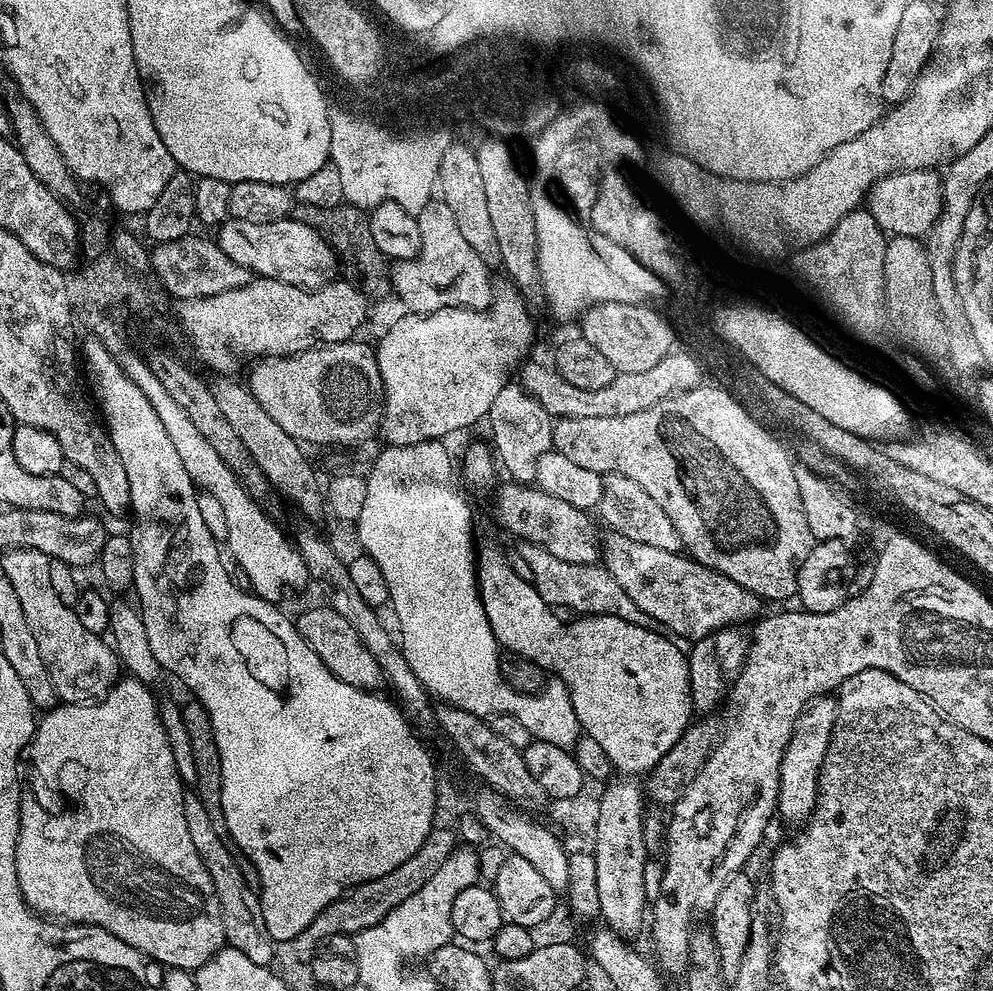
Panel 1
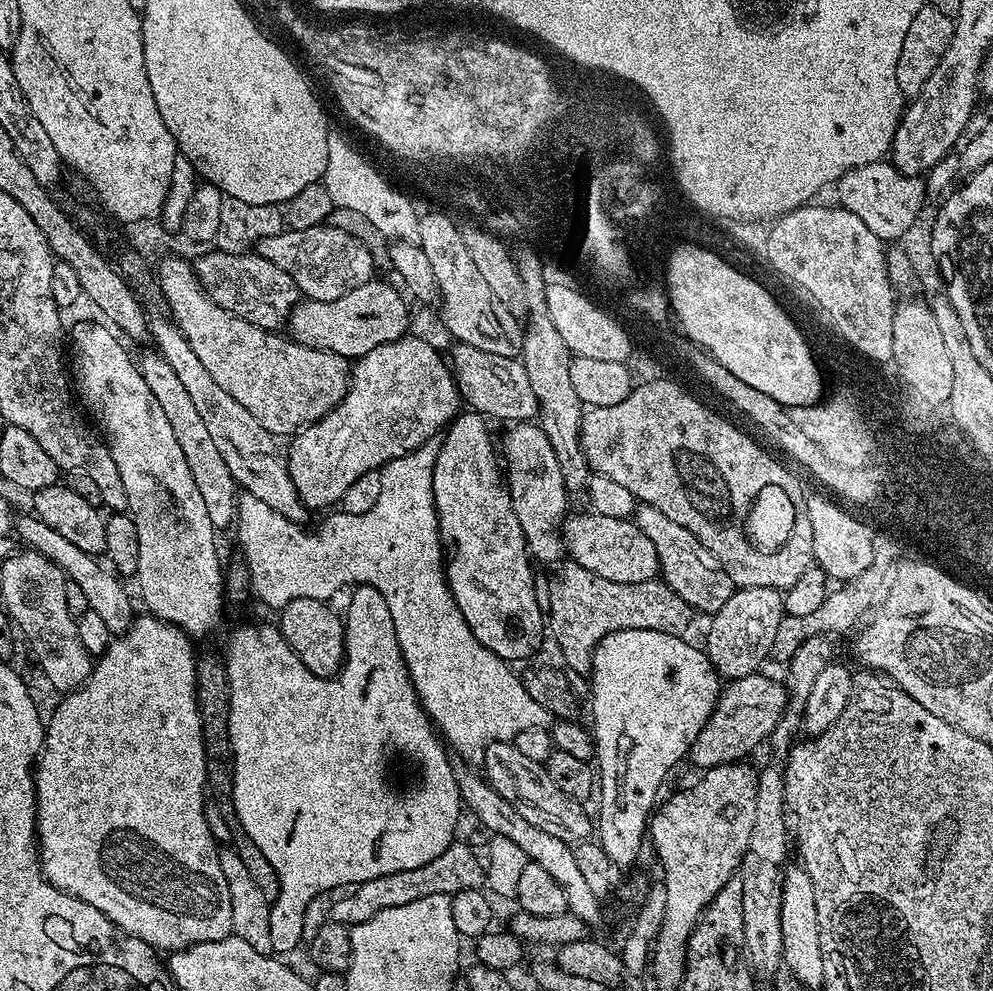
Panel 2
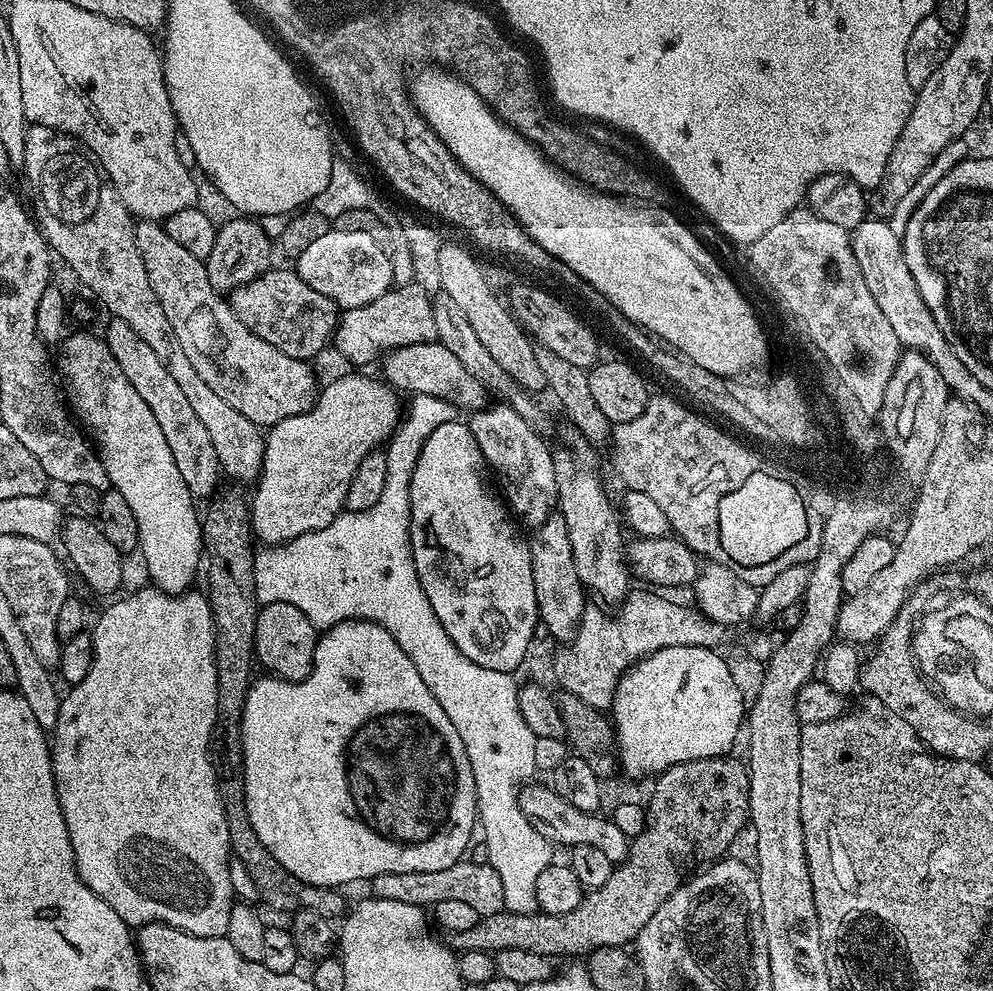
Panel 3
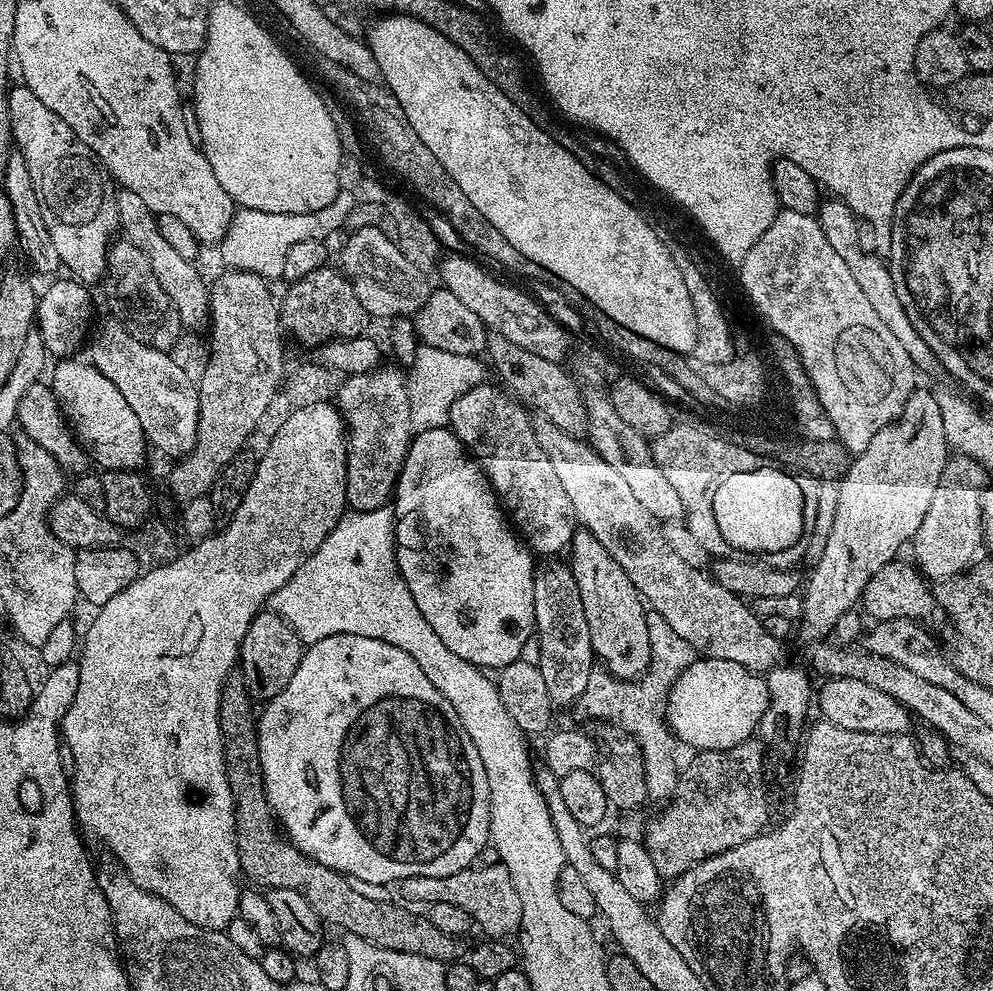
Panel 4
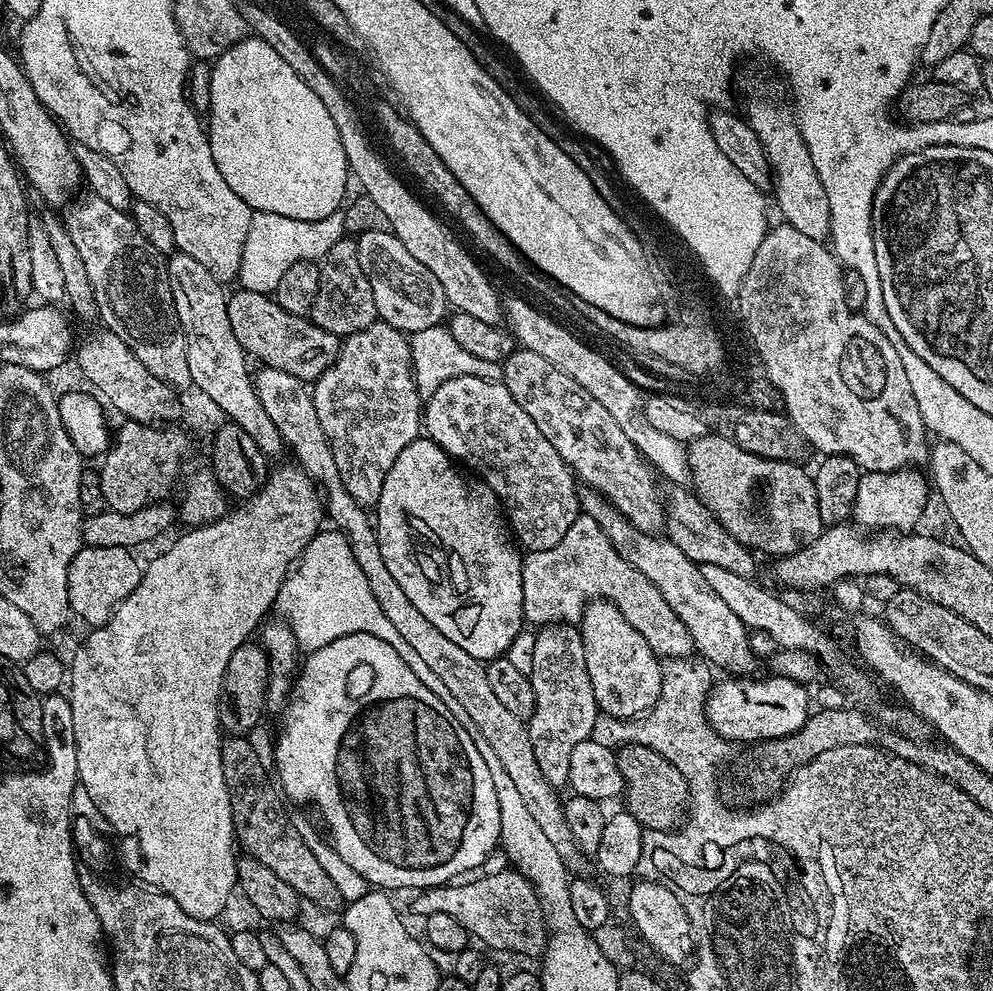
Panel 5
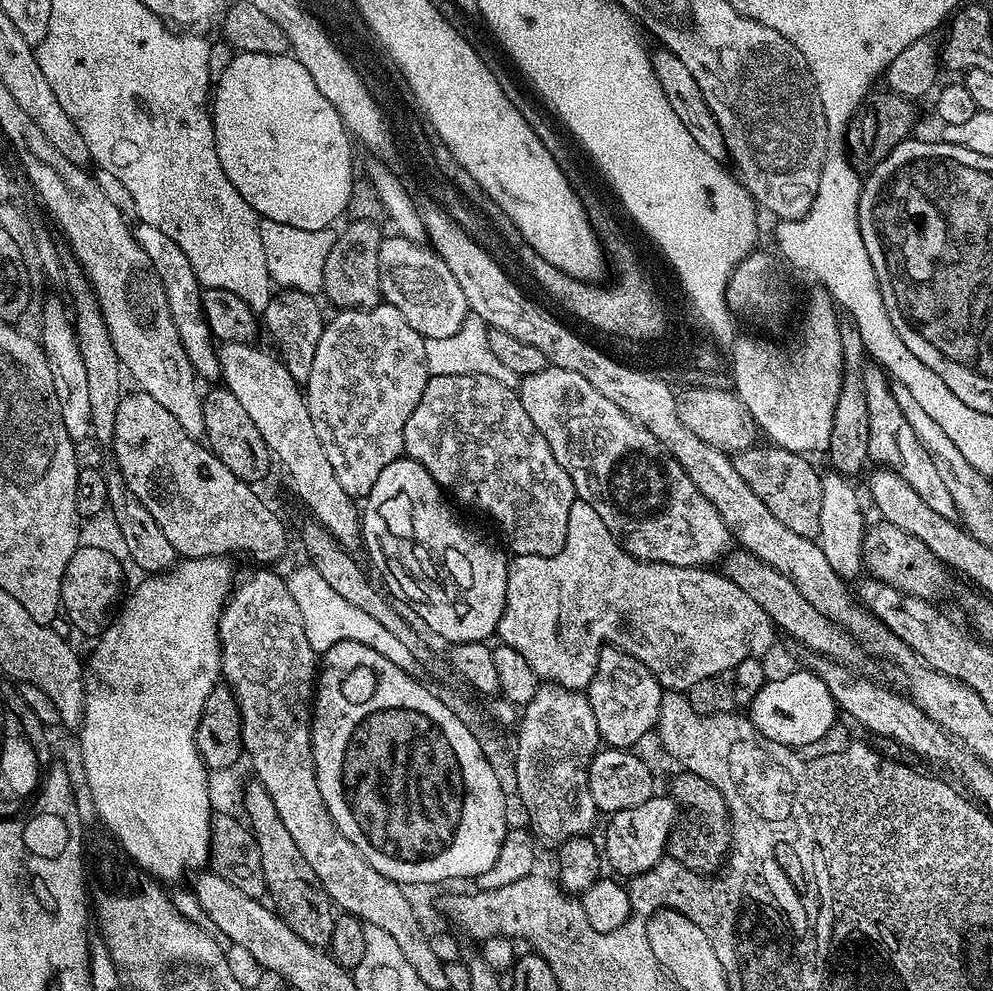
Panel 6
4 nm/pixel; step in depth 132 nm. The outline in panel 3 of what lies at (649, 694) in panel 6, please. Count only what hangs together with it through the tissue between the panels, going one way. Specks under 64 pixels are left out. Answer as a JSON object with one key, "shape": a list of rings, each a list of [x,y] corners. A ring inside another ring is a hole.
{"shape":[[[569,430],[564,440],[568,448],[557,447],[553,451],[552,461],[556,475],[556,508],[566,522],[570,550],[574,550],[574,570],[578,570],[578,578],[589,593],[597,592],[604,600],[623,601],[630,591],[630,568],[626,563],[621,513],[612,506],[608,492],[600,481],[600,472],[592,457],[593,445],[575,430]]]}

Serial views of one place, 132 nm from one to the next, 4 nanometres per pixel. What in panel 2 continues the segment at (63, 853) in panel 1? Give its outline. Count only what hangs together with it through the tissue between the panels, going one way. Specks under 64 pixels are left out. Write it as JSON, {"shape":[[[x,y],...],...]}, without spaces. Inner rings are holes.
{"shape":[[[151,614],[143,615],[137,615],[129,628],[117,635],[103,656],[93,663],[92,672],[84,687],[67,693],[61,699],[64,701],[53,710],[52,717],[47,717],[44,746],[34,765],[36,839],[41,873],[59,892],[82,898],[82,902],[90,902],[94,910],[102,910],[102,914],[106,914],[106,918],[110,918],[110,922],[114,922],[114,926],[118,926],[126,934],[142,938],[142,942],[161,953],[171,954],[179,948],[189,948],[202,942],[218,942],[233,935],[232,911],[230,890],[222,874],[218,845],[210,834],[204,813],[204,796],[206,797],[208,787],[208,755],[204,749],[202,718],[196,705],[198,656],[197,653],[192,653],[193,641],[187,632]]]}

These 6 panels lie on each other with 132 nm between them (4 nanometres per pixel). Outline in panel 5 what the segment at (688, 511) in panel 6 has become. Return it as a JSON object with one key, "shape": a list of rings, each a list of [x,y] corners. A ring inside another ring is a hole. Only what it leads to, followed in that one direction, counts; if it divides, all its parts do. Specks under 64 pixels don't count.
{"shape":[[[517,347],[502,363],[502,382],[506,390],[510,390],[510,394],[514,394],[514,402],[534,418],[534,426],[546,434],[546,442],[558,450],[573,473],[590,484],[595,493],[604,496],[640,530],[649,534],[659,533],[666,524],[666,510],[652,481],[653,471],[634,442],[622,434],[622,426],[610,418],[610,410],[606,410],[602,402],[590,398],[590,394],[586,394],[570,374],[562,374],[558,366],[550,366],[550,362],[534,354],[534,350]]]}

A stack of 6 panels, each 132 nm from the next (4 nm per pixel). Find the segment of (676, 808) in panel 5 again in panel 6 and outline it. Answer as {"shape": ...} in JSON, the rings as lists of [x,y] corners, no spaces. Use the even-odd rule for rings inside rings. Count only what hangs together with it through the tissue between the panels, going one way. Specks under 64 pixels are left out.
{"shape":[[[677,771],[672,780],[670,795],[676,802],[680,813],[668,839],[667,855],[685,864],[693,872],[712,874],[725,863],[732,843],[732,825],[728,818],[728,804],[706,782],[706,778],[698,778],[698,774]]]}

